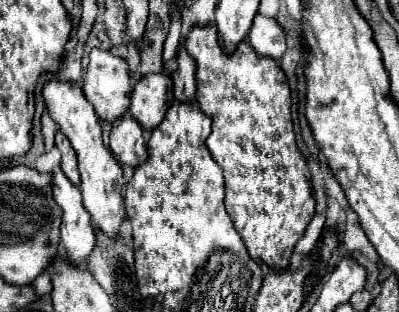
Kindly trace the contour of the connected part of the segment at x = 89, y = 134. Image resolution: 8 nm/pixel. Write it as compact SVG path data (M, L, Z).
M51 80L43 88L43 96L45 96L49 116L59 124L61 132L69 138L73 150L77 152L79 172L81 172L79 190L83 194L83 206L91 214L93 226L109 238L119 236L119 226L125 220L123 196L121 196L123 186L125 186L125 178L123 178L121 164L103 146L101 124L99 124L99 118L97 118L93 106L89 106L83 90L77 84L65 84L65 82Z

